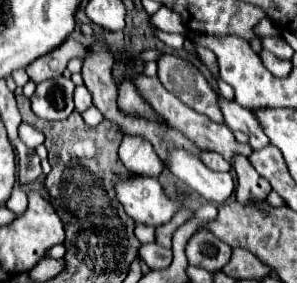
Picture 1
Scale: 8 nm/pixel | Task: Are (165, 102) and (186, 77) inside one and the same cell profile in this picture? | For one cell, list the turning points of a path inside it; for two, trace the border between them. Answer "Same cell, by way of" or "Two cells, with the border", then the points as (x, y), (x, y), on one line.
Two cells, with the border (157, 77), (166, 90), (169, 90), (176, 98), (190, 106), (191, 109), (197, 110), (200, 114), (206, 115), (210, 120), (218, 124), (225, 124)

